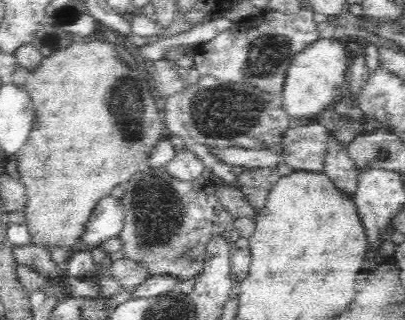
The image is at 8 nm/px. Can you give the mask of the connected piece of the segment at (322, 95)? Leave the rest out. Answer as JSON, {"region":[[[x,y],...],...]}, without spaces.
{"region":[[[317,39],[292,59],[282,91],[284,104],[293,119],[302,122],[317,120],[324,109],[333,108],[333,102],[340,99],[347,86],[349,53],[345,39]]]}

